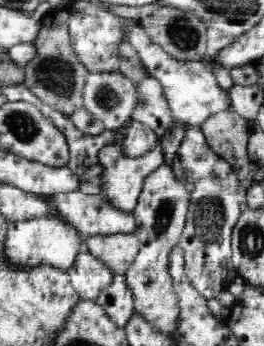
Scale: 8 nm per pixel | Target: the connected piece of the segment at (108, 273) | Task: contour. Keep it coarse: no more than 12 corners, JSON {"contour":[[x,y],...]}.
{"contour":[[87,252],[72,268],[79,299],[97,301],[118,276]]}

